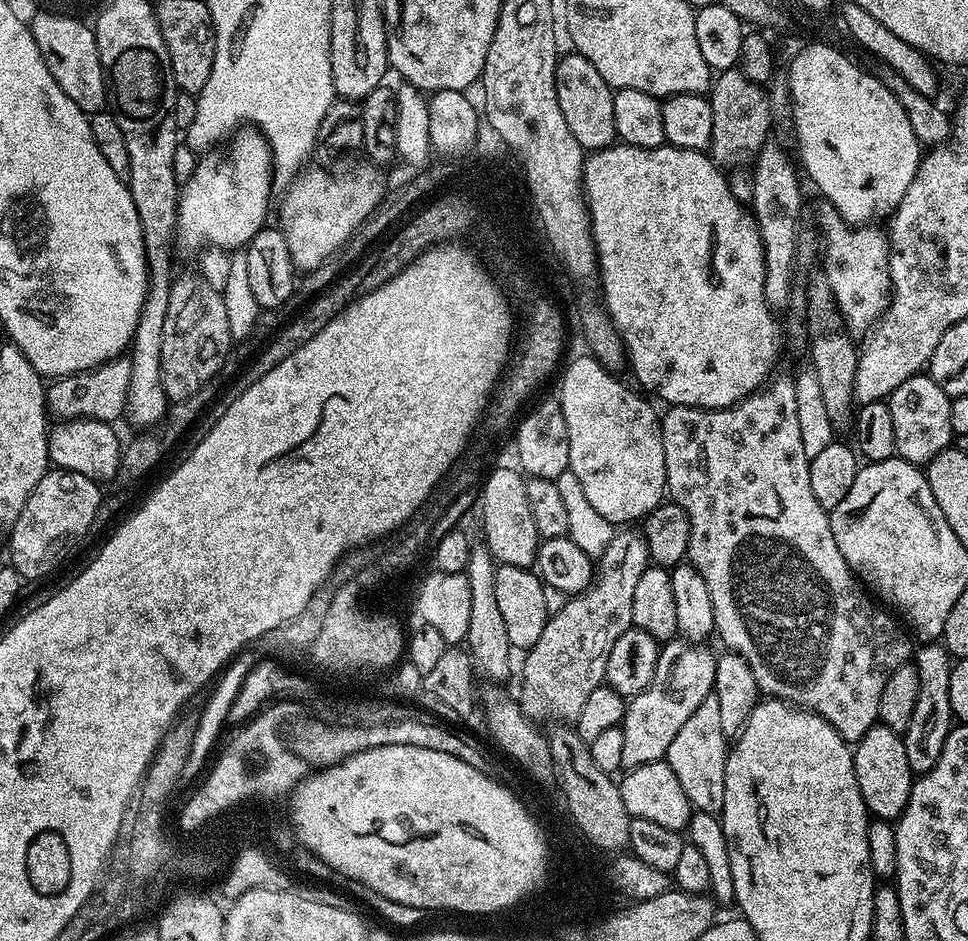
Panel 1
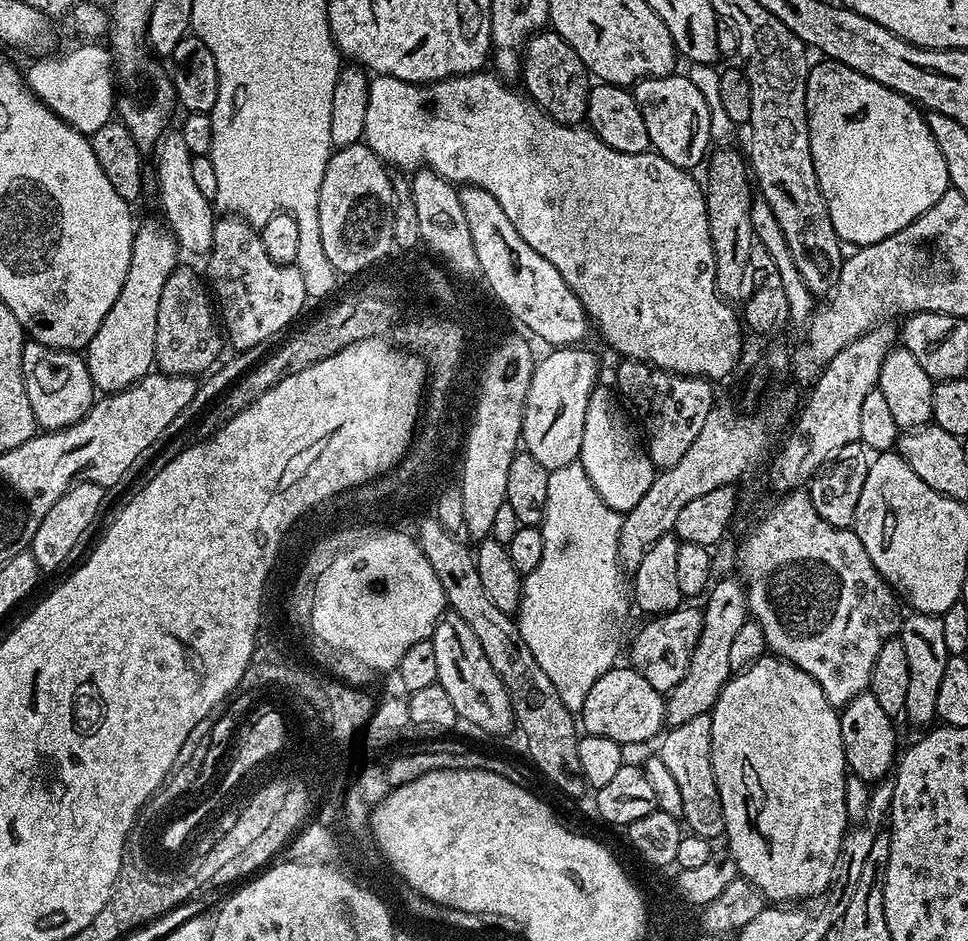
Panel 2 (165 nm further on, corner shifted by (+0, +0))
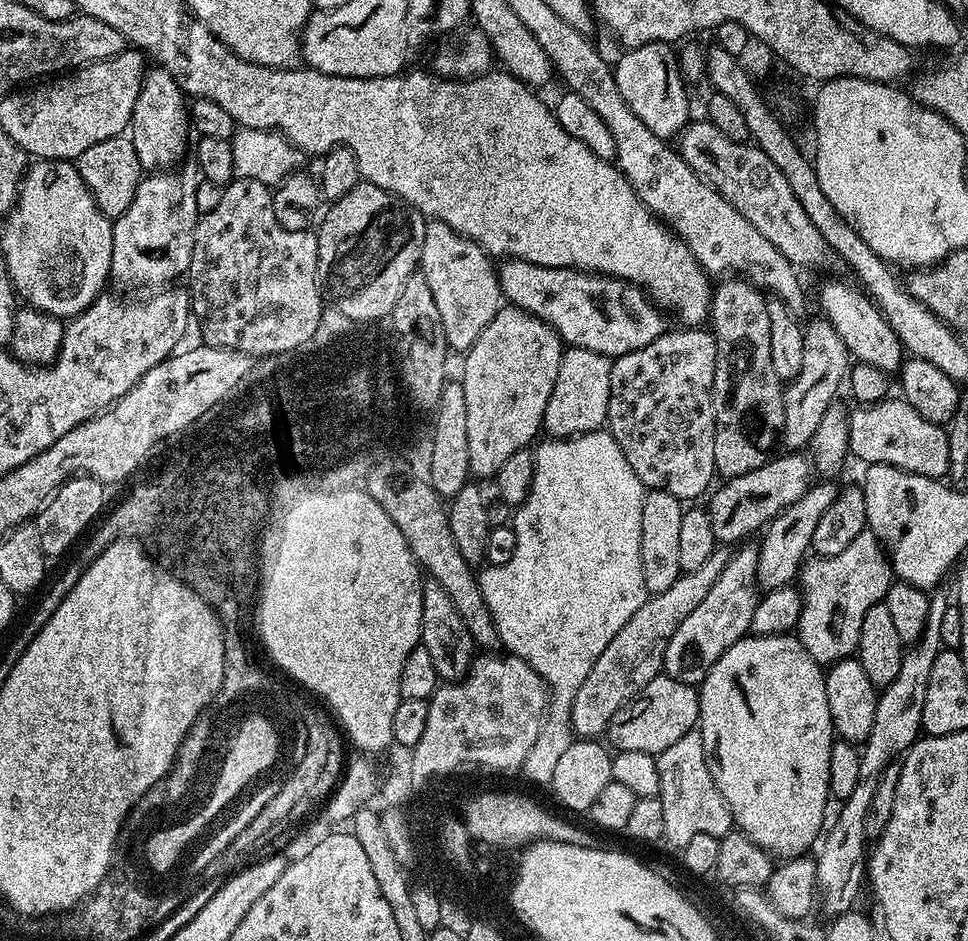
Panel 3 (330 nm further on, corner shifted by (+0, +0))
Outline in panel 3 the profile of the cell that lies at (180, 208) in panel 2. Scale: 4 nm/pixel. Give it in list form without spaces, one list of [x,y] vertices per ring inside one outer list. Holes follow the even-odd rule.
[[[149,67],[141,83],[141,92],[134,103],[130,123],[130,135],[134,142],[134,150],[138,150],[141,169],[168,170],[179,165],[185,159],[184,151],[187,148],[189,151],[190,148],[188,132],[190,133],[190,108],[186,103],[186,93],[165,68]]]

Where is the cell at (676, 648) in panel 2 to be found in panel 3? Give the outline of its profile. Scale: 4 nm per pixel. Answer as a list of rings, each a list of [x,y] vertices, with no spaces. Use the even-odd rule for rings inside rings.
[[[755,547],[743,548],[736,550],[741,552],[733,551],[729,555],[722,574],[718,574],[718,582],[710,586],[710,594],[706,594],[705,600],[683,620],[682,626],[674,630],[674,638],[670,638],[666,645],[663,675],[698,686],[706,674],[710,674],[710,666],[718,662],[721,654],[730,650],[734,642],[749,635],[750,618],[754,618],[754,606],[758,599],[758,551]]]

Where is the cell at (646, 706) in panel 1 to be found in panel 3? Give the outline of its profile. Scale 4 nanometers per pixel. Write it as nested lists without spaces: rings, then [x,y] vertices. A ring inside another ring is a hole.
[[[832,482],[813,483],[786,510],[782,510],[763,529],[764,541],[758,544],[758,570],[756,571],[756,583],[764,592],[772,592],[775,588],[791,585],[797,579],[798,573],[809,555],[814,530],[821,520],[822,514],[826,514],[826,506],[834,502],[838,491],[837,485]]]

